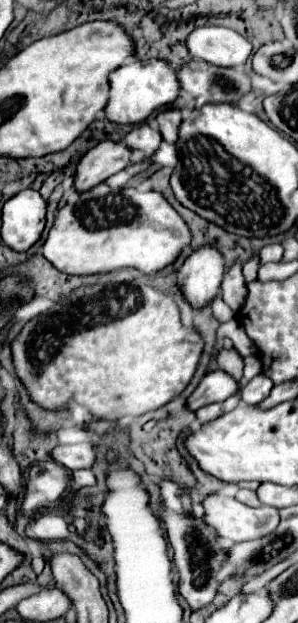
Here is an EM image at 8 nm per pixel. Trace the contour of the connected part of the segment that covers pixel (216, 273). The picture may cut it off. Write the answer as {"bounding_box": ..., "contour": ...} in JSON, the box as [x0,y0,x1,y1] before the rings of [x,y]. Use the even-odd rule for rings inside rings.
{"bounding_box":[176,244,224,306],"contour":[[[204,244],[184,260],[176,276],[188,302],[192,306],[204,306],[218,294],[224,278],[224,256],[212,244]]]}

